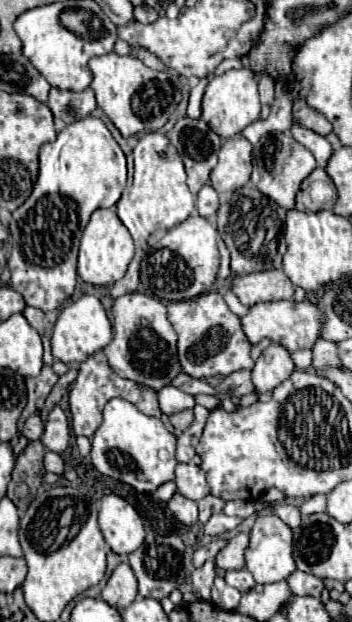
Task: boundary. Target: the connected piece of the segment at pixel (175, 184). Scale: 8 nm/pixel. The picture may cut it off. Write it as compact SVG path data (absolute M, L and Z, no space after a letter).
M144 134L133 150L133 157L133 182L118 200L116 212L124 226L130 230L136 246L144 246L154 232L170 230L172 226L186 220L194 210L194 198L186 186L186 172L180 154L170 144L166 134Z

